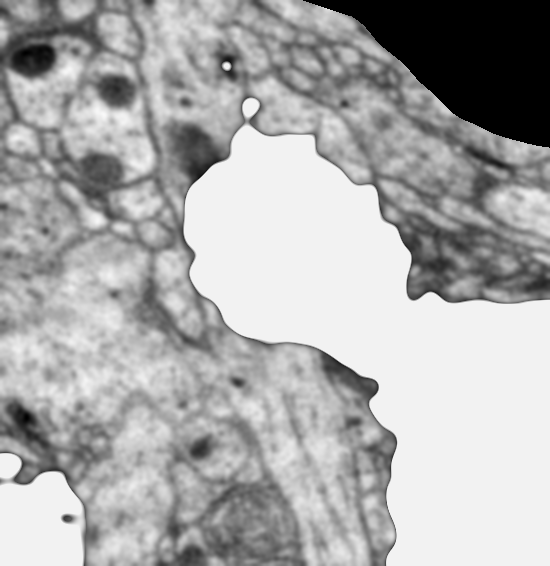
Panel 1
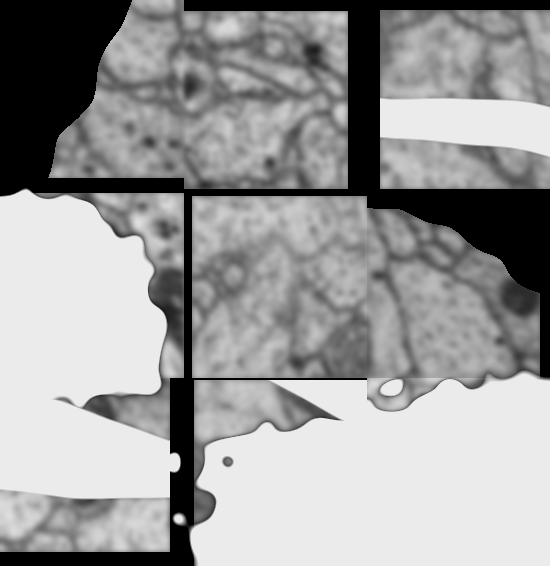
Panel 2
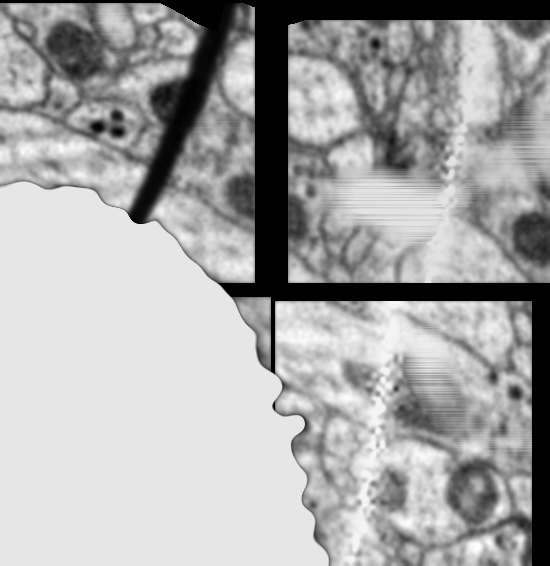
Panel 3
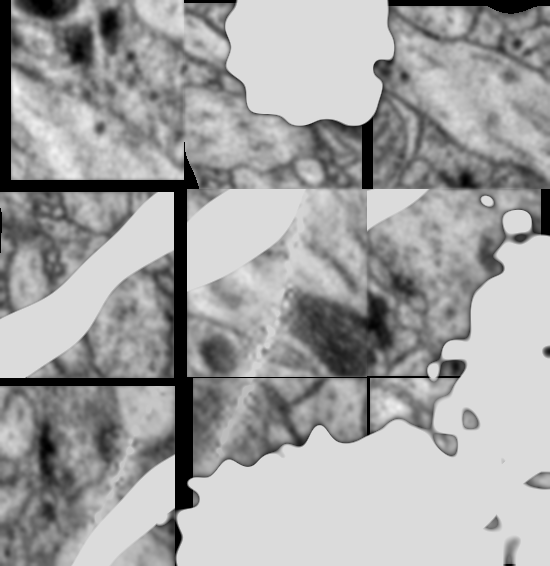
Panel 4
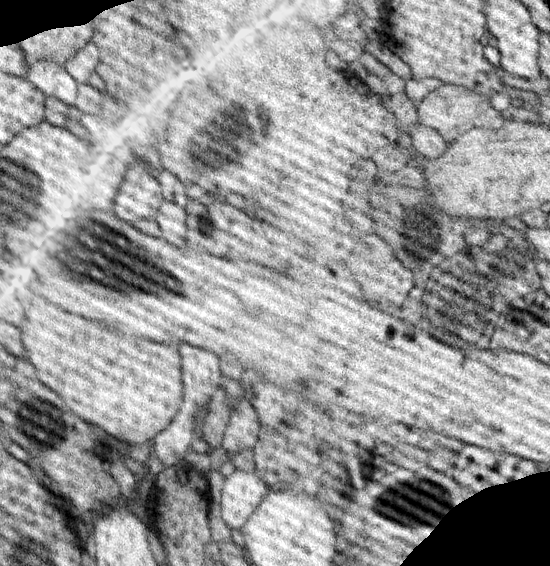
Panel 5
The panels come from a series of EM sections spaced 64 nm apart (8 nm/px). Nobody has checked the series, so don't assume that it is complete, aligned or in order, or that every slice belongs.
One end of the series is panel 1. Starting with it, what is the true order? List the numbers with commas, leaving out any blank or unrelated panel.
1, 2, 3, 5, 4

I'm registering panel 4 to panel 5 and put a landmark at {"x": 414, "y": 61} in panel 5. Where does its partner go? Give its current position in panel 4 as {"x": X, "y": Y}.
{"x": 152, "y": 290}

